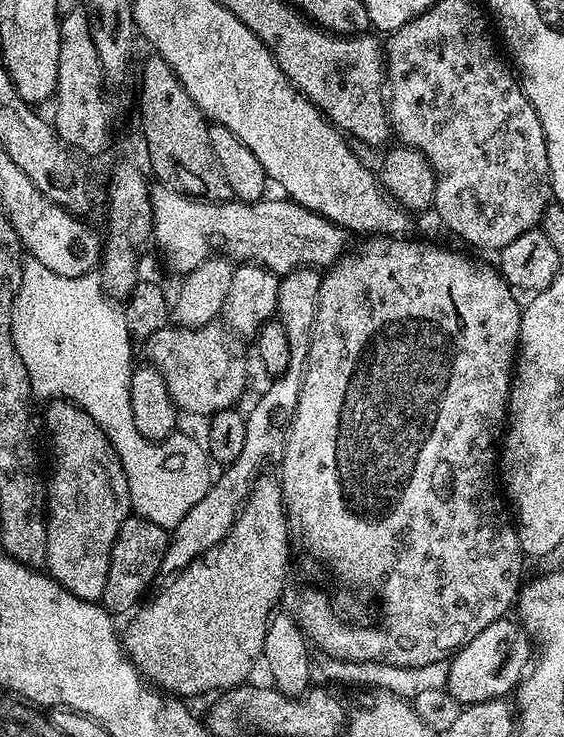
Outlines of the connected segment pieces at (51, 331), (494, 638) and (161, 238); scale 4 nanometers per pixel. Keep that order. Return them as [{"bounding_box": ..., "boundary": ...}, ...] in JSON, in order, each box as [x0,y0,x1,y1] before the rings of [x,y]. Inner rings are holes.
[{"bounding_box":[14,259,214,530],"boundary":[[[25,259],[22,282],[14,305],[14,339],[32,383],[33,397],[40,399],[41,396],[44,402],[68,400],[84,410],[104,431],[108,443],[122,462],[122,470],[130,486],[132,512],[154,522],[154,526],[169,530],[176,528],[178,522],[182,522],[182,518],[186,518],[186,514],[190,514],[190,510],[202,502],[212,485],[214,472],[208,469],[210,457],[205,445],[201,441],[199,444],[192,436],[173,434],[162,441],[153,442],[138,434],[130,402],[134,341],[126,326],[123,307],[110,299],[99,275],[66,278],[62,274],[54,274],[54,270],[46,270],[42,262]]]},{"bounding_box":[446,617,534,706],"boundary":[[[504,617],[498,622],[491,623],[482,634],[472,639],[466,647],[461,648],[451,659],[446,690],[462,706],[485,704],[488,701],[505,699],[510,695],[508,693],[511,691],[513,693],[532,671],[534,663],[533,641],[517,623],[515,625],[511,620]]]},{"bounding_box":[152,183,350,274],"boundary":[[[157,183],[155,187],[152,188],[152,236],[154,237],[154,244],[156,240],[157,246],[164,251],[164,256],[168,259],[169,266],[172,267],[174,271],[180,272],[179,274],[192,272],[198,266],[202,266],[202,262],[206,262],[210,257],[218,255],[227,256],[228,259],[233,262],[258,262],[264,268],[269,268],[270,271],[277,274],[287,274],[293,272],[296,268],[303,268],[305,266],[317,270],[327,270],[345,255],[344,243],[350,239],[349,233],[345,231],[345,229],[338,227],[333,220],[328,220],[326,217],[318,215],[317,212],[312,212],[308,208],[302,207],[301,204],[297,204],[295,200],[289,200],[287,198],[279,199],[280,200],[271,200],[271,198],[265,198],[253,204],[244,204],[241,200],[235,198],[223,202],[209,202],[186,196],[175,186]]]}]

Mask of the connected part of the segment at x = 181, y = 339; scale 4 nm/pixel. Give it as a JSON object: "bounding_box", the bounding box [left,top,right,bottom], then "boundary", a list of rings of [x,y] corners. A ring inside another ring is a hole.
{"bounding_box":[143,322,248,418],"boundary":[[[220,322],[201,328],[169,326],[150,334],[143,345],[147,363],[162,374],[172,403],[181,413],[210,418],[215,412],[239,405],[248,388],[248,364],[231,339],[229,329]]]}

